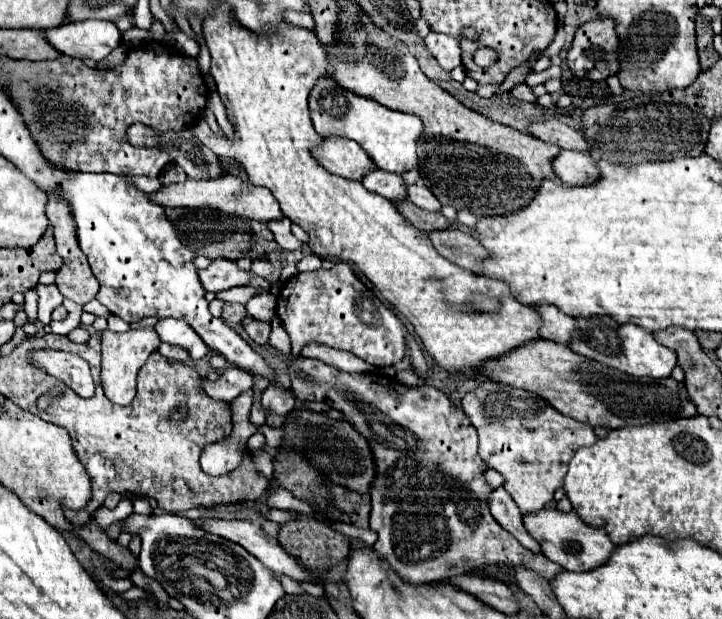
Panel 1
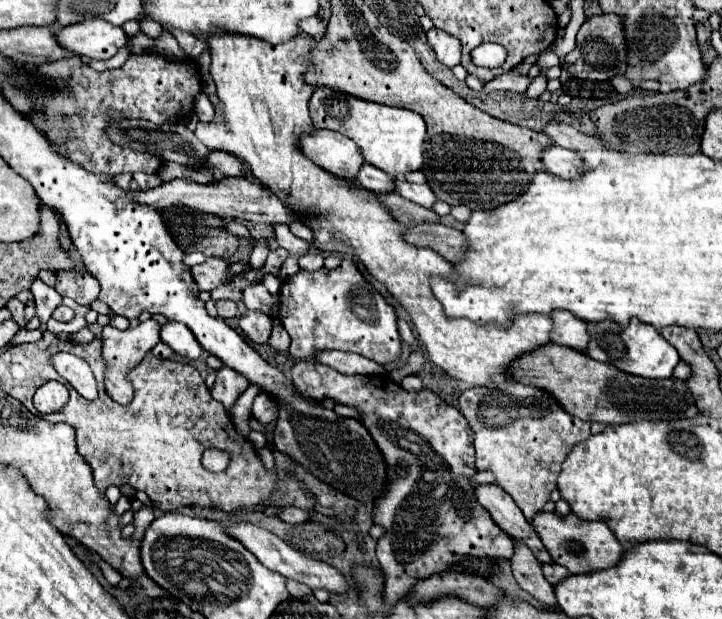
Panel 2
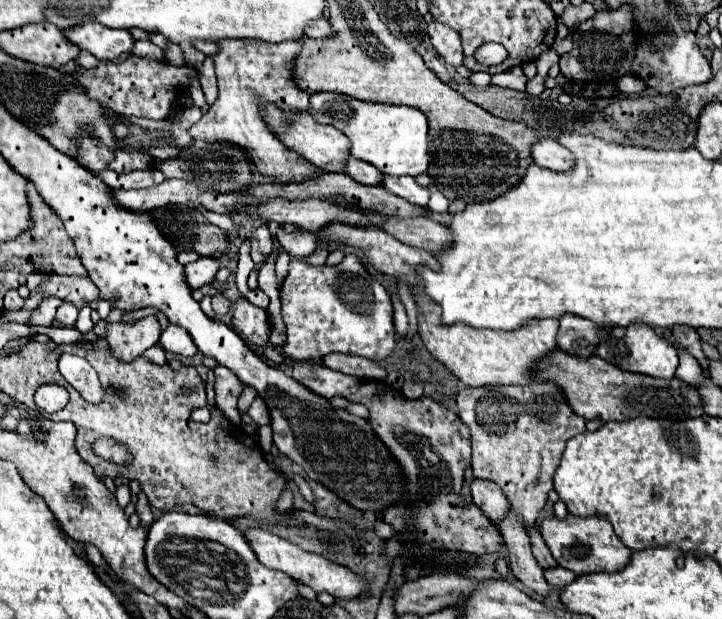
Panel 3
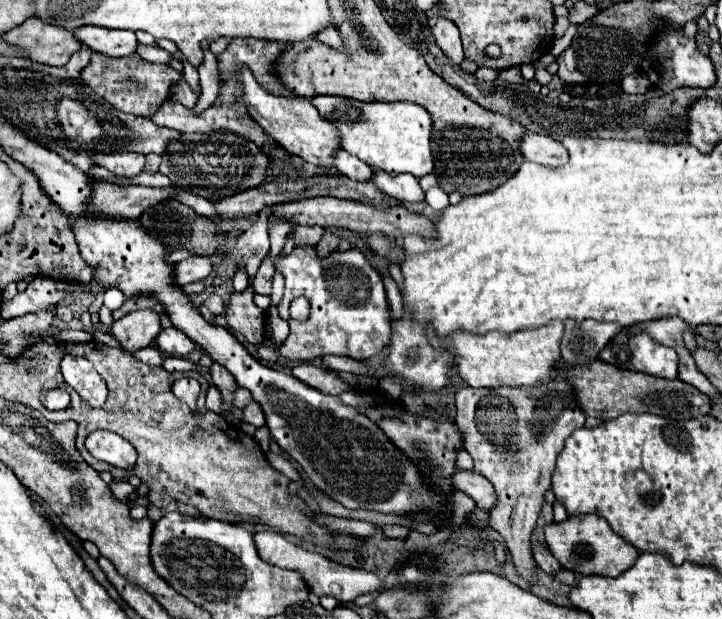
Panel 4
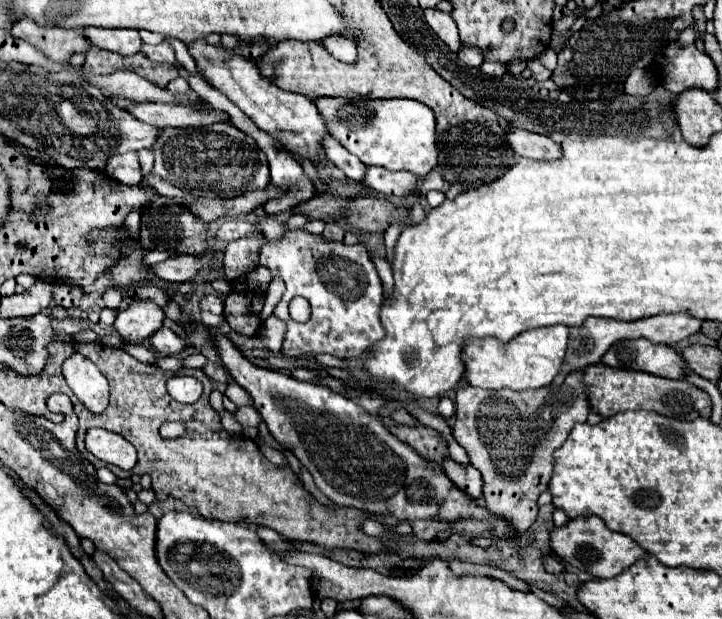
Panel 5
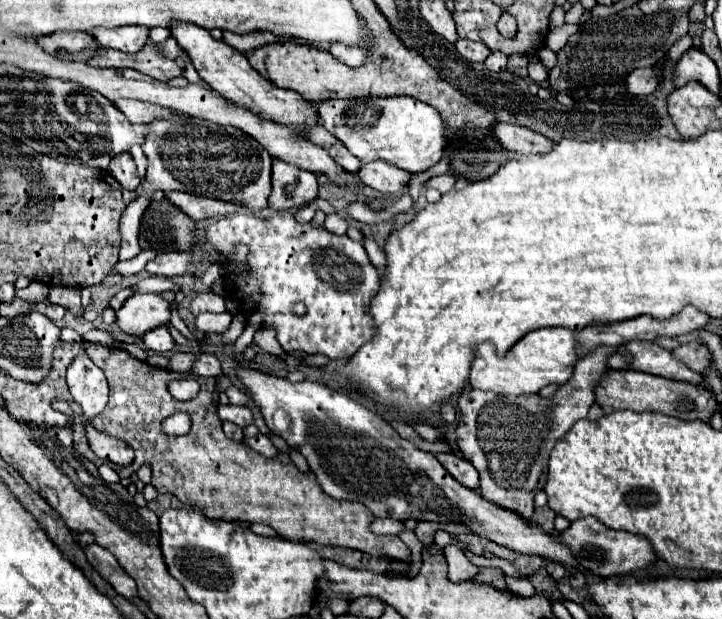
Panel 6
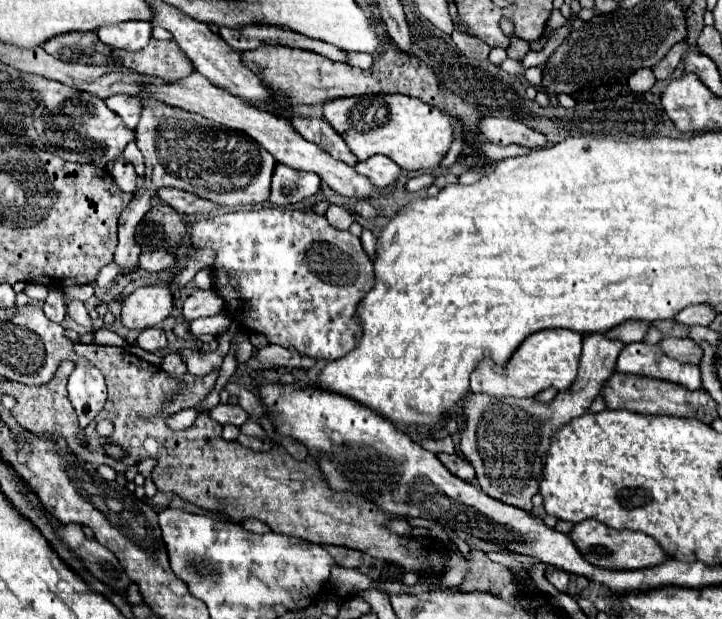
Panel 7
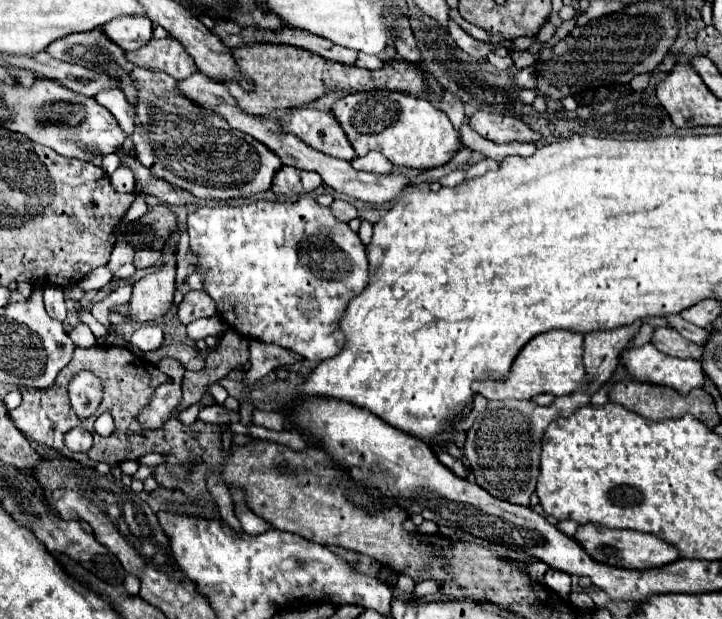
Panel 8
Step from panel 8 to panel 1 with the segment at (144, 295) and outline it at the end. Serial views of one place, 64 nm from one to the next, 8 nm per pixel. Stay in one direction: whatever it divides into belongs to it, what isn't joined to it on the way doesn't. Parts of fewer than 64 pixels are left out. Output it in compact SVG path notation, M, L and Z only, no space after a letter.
M152 326L128 330L128 332L102 332L102 386L106 392L106 398L114 404L126 406L136 396L136 374L142 368L142 364L148 360L148 356L158 348L160 338L156 336L156 330Z

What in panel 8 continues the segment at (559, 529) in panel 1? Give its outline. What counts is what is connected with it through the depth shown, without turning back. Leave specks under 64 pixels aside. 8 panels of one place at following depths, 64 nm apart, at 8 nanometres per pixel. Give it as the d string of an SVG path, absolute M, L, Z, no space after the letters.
M584 524L576 532L576 542L594 558L610 566L630 568L630 570L648 570L648 568L660 568L666 564L672 564L680 558L680 552L674 544L662 542L658 536L638 536L638 530L608 530L606 526L598 524Z

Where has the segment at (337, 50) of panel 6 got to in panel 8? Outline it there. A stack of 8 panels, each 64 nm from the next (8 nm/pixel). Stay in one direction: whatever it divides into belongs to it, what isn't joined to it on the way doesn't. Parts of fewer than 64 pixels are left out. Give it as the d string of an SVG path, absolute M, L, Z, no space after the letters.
M360 52L356 64L358 64L360 68L368 68L368 70L378 70L378 68L384 66L384 62L382 62L378 56L370 56L370 54L364 54L364 52Z

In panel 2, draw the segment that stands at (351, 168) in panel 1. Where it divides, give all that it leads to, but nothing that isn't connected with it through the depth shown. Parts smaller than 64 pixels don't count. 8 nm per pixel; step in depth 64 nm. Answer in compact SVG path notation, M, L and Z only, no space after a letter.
M312 128L310 132L300 134L298 144L304 156L338 178L354 180L356 172L364 164L354 140L332 130Z

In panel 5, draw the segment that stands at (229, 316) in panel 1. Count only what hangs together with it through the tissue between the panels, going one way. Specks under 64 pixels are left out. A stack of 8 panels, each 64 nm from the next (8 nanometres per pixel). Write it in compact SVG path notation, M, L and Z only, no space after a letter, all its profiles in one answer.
M206 294L200 298L200 310L208 310L212 314L224 314L224 302L216 294Z

